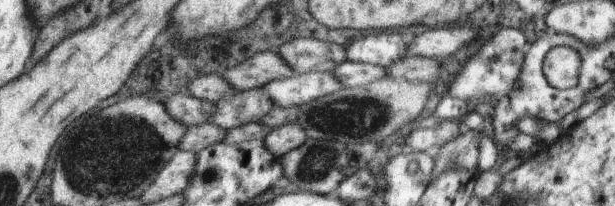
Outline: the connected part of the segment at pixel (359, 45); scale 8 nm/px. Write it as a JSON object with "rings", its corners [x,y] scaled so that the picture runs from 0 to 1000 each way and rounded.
{"rings":[[[602,150],[561,223],[563,286],[567,301],[597,301],[631,330],[639,301],[662,272],[665,204],[665,184],[646,150]]]}

